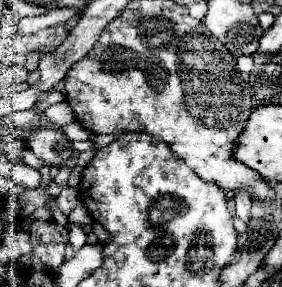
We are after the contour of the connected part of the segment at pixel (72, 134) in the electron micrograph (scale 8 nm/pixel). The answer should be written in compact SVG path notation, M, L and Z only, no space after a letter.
M77 120L62 127L62 130L70 141L86 141L89 140L91 136L90 132L82 128L82 125Z

